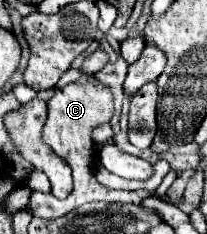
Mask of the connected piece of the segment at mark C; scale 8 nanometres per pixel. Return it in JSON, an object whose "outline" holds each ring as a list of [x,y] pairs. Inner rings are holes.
{"outline":[[[83,76],[63,88],[57,88],[55,94],[47,100],[48,114],[45,128],[43,128],[43,140],[57,152],[59,156],[65,156],[75,172],[75,188],[65,200],[57,200],[51,193],[33,192],[29,206],[33,210],[33,216],[39,218],[59,218],[71,212],[73,208],[79,208],[87,202],[125,202],[125,204],[141,204],[145,198],[155,196],[155,192],[149,190],[107,190],[95,180],[95,160],[93,160],[93,140],[91,132],[95,126],[109,122],[115,108],[113,108],[113,94],[107,86],[103,86],[99,80]],[[87,82],[87,86],[85,86]]]}

